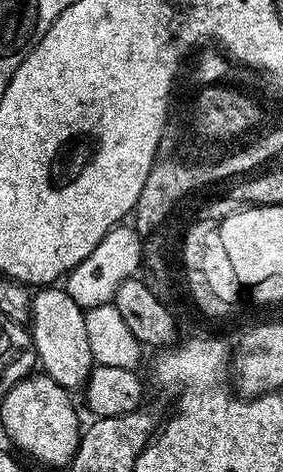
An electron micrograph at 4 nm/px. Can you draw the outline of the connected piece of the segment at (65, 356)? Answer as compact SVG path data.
M59 286L40 287L31 297L29 331L35 343L38 367L53 378L53 382L68 390L82 389L96 365L89 350L89 332L85 330L83 314L84 309L79 308Z

